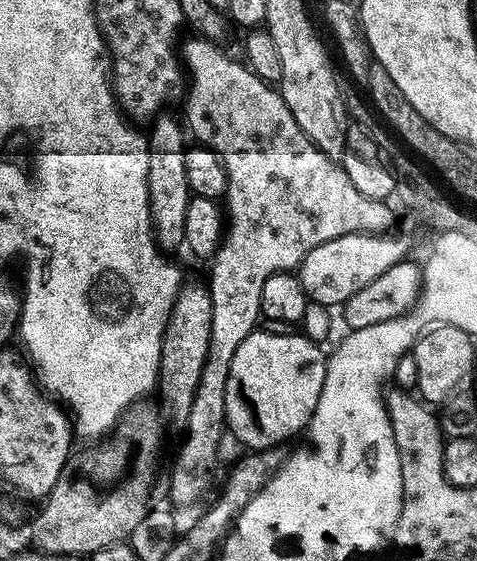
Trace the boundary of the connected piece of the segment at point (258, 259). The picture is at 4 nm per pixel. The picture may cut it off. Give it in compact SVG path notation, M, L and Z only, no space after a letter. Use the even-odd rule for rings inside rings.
M195 37L196 39L183 38L180 43L180 58L184 64L185 74L188 76L188 86L184 91L184 100L186 99L186 119L185 126L189 134L194 135L199 144L204 147L210 147L222 158L222 164L226 170L226 194L224 196L224 234L222 242L218 245L218 251L215 253L210 267L210 283L208 290L210 300L212 301L212 329L210 330L210 344L208 345L208 361L204 365L204 373L200 373L200 385L196 385L196 397L192 397L192 409L188 413L188 421L184 428L186 436L182 439L182 444L178 447L178 460L174 463L174 468L170 471L170 499L178 507L190 507L193 503L198 503L202 499L202 494L210 487L210 478L214 475L214 466L218 463L218 450L222 447L222 434L227 434L226 425L226 390L228 389L228 369L232 365L232 357L236 357L236 349L240 349L240 341L248 337L260 323L262 310L260 309L260 289L264 289L264 281L272 277L278 271L293 272L304 261L304 257L316 245L324 245L324 241L332 241L341 235L351 235L352 233L386 233L391 230L394 223L394 215L390 212L390 207L381 198L368 195L359 187L353 187L349 179L346 178L345 171L331 156L326 155L318 148L318 144L313 143L311 139L296 125L296 117L288 109L284 101L281 90L275 89L269 82L266 82L258 75L254 74L245 62L233 59L230 55L225 55L221 51L219 44L211 39Z

